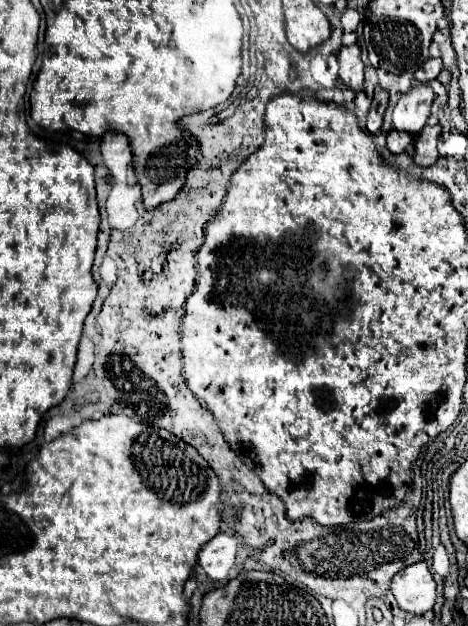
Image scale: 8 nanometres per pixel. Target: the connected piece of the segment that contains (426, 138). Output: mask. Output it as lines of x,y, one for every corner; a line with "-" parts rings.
426,125
414,141
414,163
420,167
430,167
438,161
438,139
440,139
440,125

